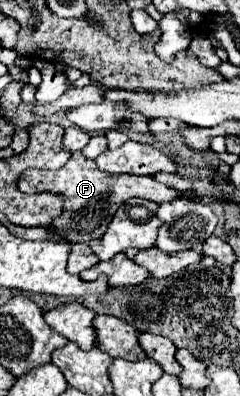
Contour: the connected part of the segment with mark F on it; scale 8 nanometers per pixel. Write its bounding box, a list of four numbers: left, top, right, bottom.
[19,152,179,244]

